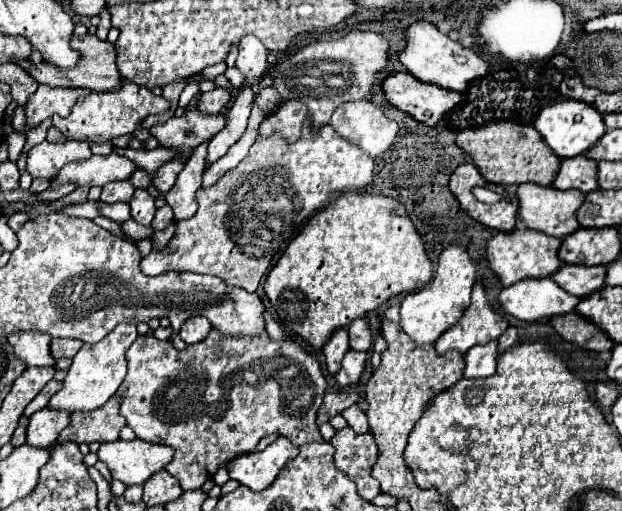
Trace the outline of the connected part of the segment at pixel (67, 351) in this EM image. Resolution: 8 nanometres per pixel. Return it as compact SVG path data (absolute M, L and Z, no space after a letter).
M52 338L52 356L56 356L56 360L60 358L74 358L74 354L78 352L78 348L82 346L80 340L74 338Z

